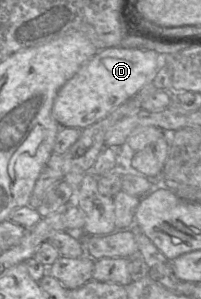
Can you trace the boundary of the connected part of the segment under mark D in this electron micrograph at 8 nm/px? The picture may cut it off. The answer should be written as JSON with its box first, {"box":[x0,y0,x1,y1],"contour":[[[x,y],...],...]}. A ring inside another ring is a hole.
{"box":[52,46,162,129],"contour":[[[120,46],[99,50],[58,91],[52,108],[52,116],[61,127],[84,129],[91,126],[151,82],[161,65],[162,56],[154,50],[123,48]]]}

